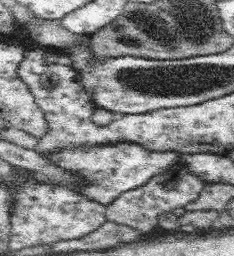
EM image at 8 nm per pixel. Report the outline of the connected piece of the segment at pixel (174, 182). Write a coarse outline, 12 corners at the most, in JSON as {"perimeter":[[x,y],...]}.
{"perimeter":[[178,161],[105,206],[108,220],[154,231],[207,183]]}

